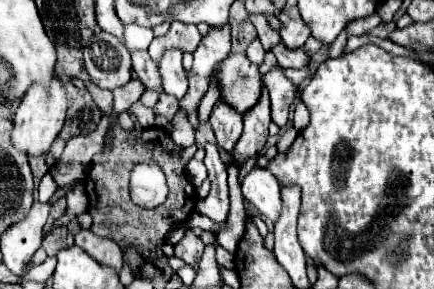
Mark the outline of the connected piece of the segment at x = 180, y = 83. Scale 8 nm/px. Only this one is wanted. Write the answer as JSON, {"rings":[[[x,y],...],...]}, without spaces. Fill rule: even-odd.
{"rings":[[[178,49],[166,51],[166,55],[162,55],[162,59],[158,63],[158,73],[162,79],[164,93],[174,95],[176,99],[182,99],[186,95],[188,79],[186,79],[186,71],[182,67],[182,51],[178,51]]]}

